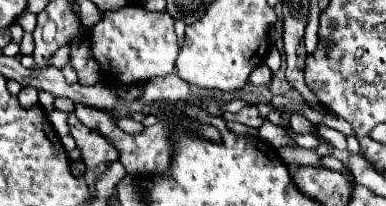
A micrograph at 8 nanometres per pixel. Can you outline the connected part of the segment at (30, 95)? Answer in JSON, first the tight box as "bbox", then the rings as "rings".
{"bbox":[17,87,37,107],"rings":[[[23,87],[17,97],[19,97],[19,101],[21,101],[23,107],[33,107],[33,105],[37,103],[37,89],[33,89],[33,87]]]}

